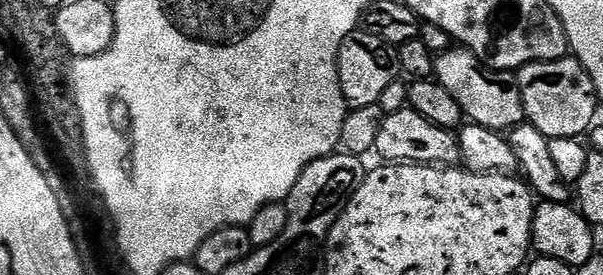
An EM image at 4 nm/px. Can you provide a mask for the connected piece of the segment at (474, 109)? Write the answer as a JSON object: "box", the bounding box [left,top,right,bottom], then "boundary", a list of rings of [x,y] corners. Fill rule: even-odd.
{"box":[434,47,525,133],"boundary":[[[453,47],[436,57],[434,79],[458,103],[461,114],[471,124],[504,133],[516,125],[525,124],[522,95],[516,82],[516,73],[502,69],[491,69],[469,49]]]}

